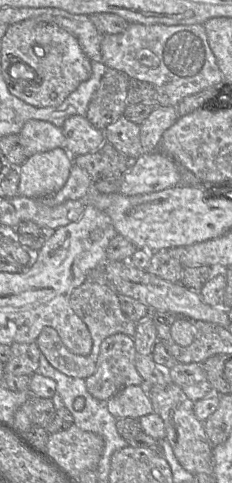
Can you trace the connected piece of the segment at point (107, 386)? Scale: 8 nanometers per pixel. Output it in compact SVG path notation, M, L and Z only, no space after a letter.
M117 333L101 343L95 372L85 379L89 394L107 401L128 386L144 383L135 367L136 348L132 337Z

